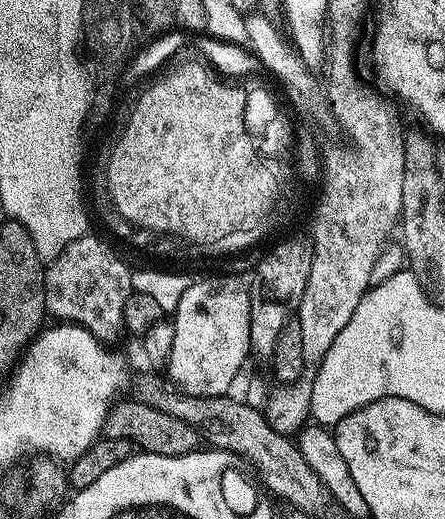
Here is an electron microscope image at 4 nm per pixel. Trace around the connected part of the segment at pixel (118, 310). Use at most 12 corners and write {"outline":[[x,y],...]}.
{"outline":[[102,241],[46,266],[52,318],[124,332],[127,273]]}

